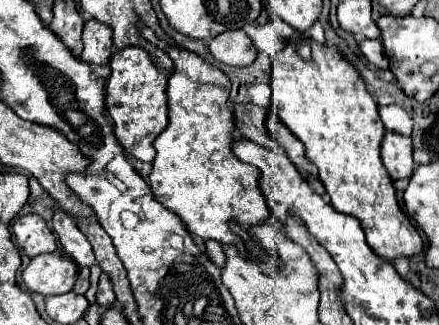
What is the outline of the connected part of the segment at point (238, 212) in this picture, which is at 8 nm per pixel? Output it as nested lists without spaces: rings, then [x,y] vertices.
[[[140,26],[140,32],[154,46],[164,50],[176,66],[166,88],[170,122],[154,142],[158,152],[150,174],[154,198],[164,208],[178,214],[186,228],[202,240],[216,240],[224,246],[234,244],[244,252],[244,244],[238,234],[232,234],[230,222],[236,222],[242,230],[250,230],[256,224],[267,223],[270,211],[260,190],[260,172],[254,166],[240,162],[232,152],[234,114],[232,108],[228,108],[230,80],[200,56],[158,40],[152,30]]]

